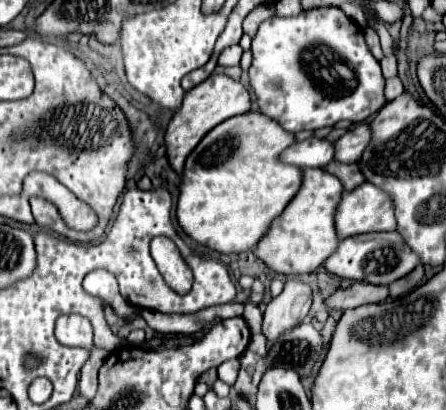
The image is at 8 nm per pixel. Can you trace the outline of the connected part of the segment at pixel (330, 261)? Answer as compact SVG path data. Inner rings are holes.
M377 232L377 234L359 234L339 242L339 248L325 260L325 270L339 278L369 282L377 286L391 284L407 276L419 264L419 256L407 248L399 232Z

